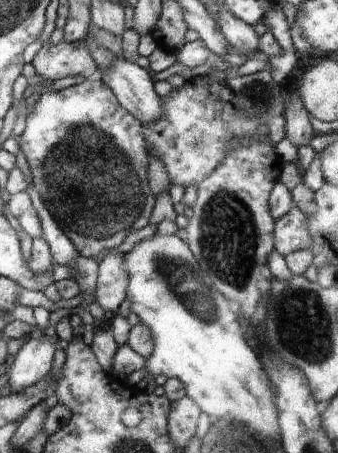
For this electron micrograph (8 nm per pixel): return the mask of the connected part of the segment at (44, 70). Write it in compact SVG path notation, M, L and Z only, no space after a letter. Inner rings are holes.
M60 40L56 45L44 43L32 61L36 75L52 81L67 76L89 79L97 70L90 50L83 41L66 43Z

